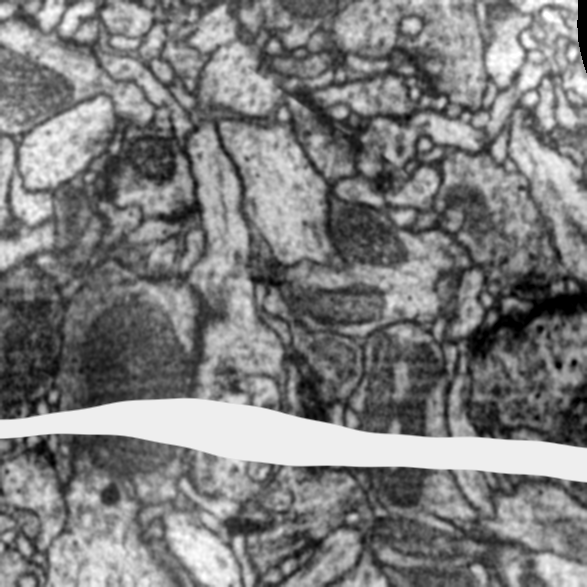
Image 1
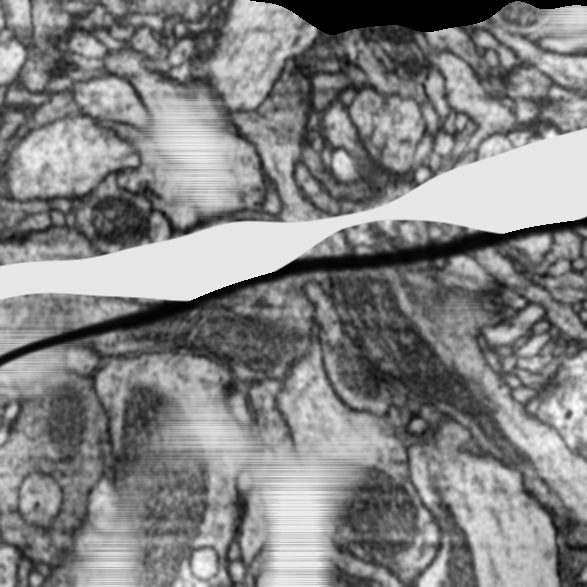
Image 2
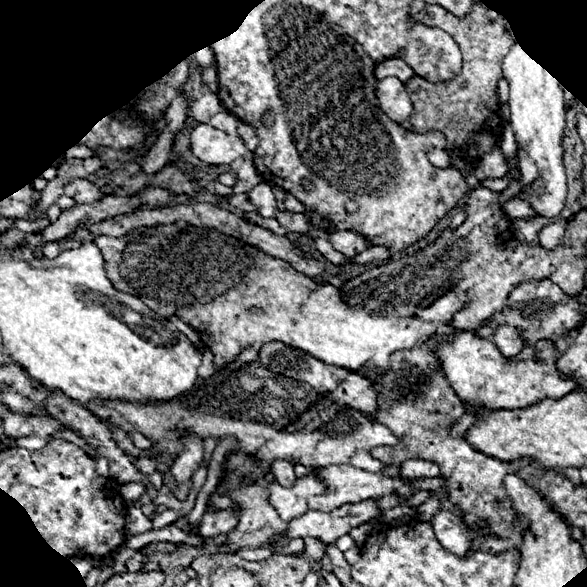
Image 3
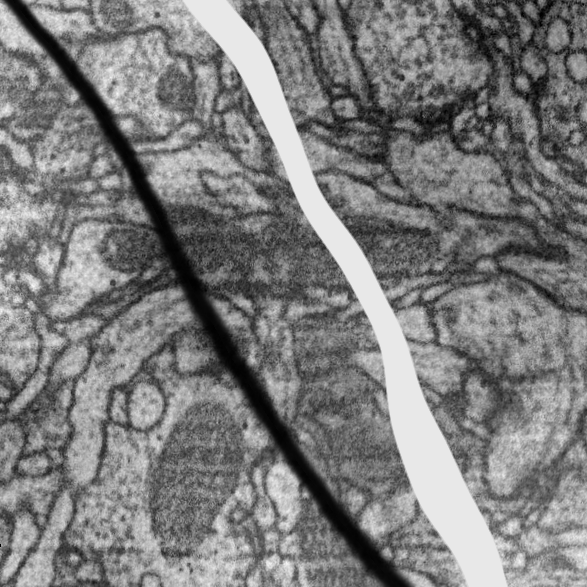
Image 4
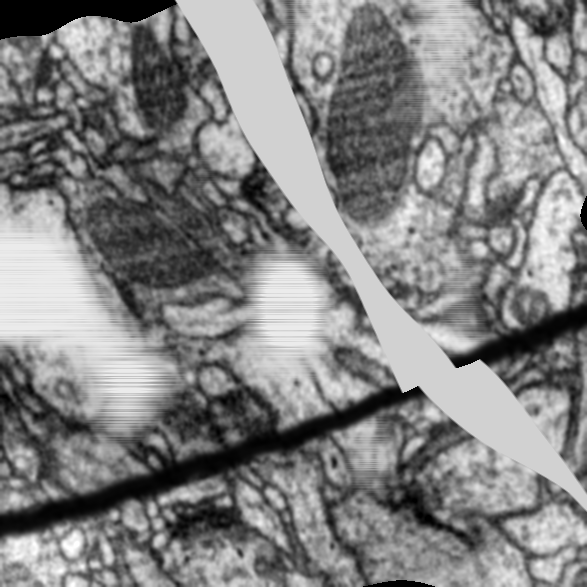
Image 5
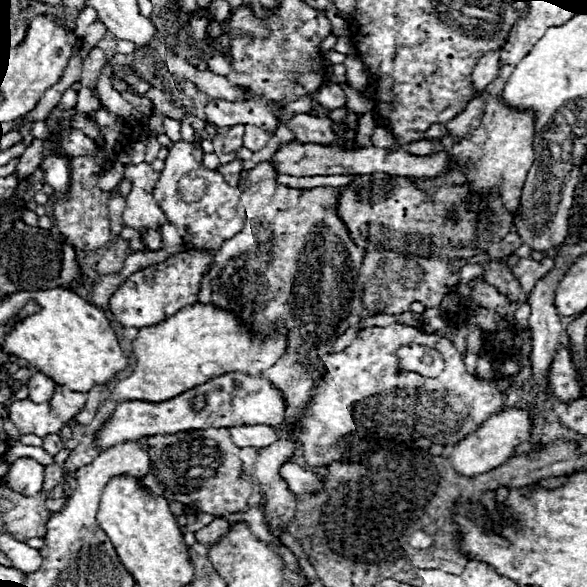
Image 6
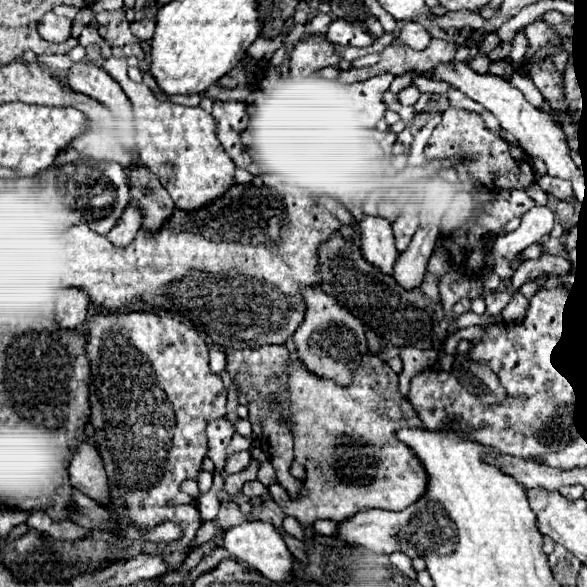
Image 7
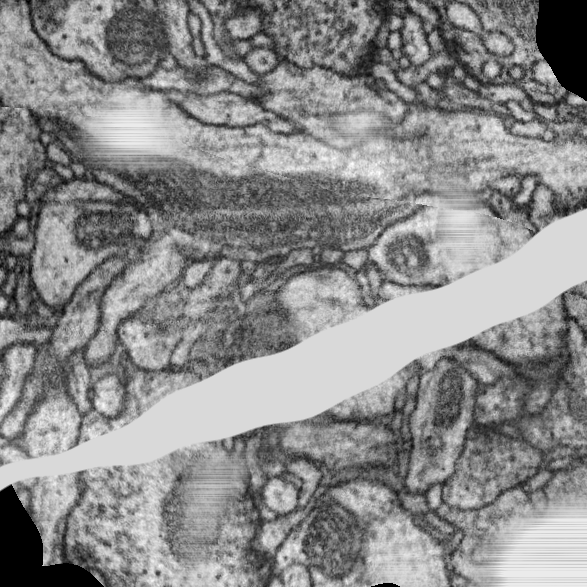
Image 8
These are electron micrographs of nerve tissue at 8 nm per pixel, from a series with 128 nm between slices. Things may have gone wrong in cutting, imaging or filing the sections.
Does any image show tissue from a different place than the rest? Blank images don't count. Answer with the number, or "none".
none

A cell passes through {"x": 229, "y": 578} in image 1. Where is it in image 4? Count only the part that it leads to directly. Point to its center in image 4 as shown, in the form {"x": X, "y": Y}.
{"x": 146, "y": 405}

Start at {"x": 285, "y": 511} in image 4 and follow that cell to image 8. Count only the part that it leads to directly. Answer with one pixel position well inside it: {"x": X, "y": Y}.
{"x": 281, "y": 497}

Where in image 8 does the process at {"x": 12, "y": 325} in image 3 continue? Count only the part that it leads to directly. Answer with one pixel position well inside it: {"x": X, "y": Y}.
{"x": 491, "y": 257}

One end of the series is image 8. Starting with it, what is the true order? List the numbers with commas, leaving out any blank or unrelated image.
8, 4, 5, 3, 2, 7, 6, 1

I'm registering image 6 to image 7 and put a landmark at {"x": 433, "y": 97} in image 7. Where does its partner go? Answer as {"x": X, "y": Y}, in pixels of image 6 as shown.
{"x": 137, "y": 108}

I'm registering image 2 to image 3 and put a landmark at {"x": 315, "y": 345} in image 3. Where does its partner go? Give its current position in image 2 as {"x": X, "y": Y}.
{"x": 311, "y": 342}

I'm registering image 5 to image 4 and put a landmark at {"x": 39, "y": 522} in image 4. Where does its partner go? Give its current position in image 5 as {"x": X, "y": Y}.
{"x": 509, "y": 24}

